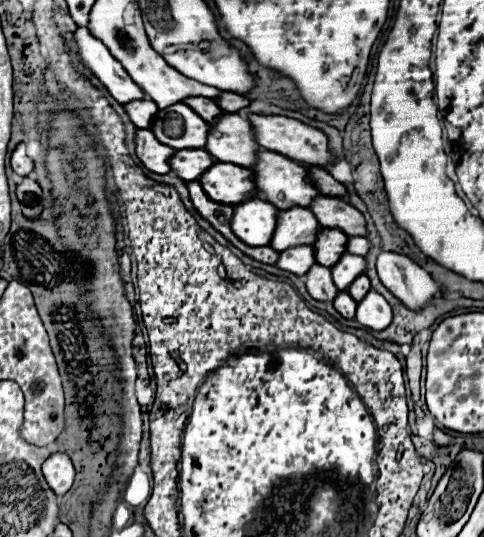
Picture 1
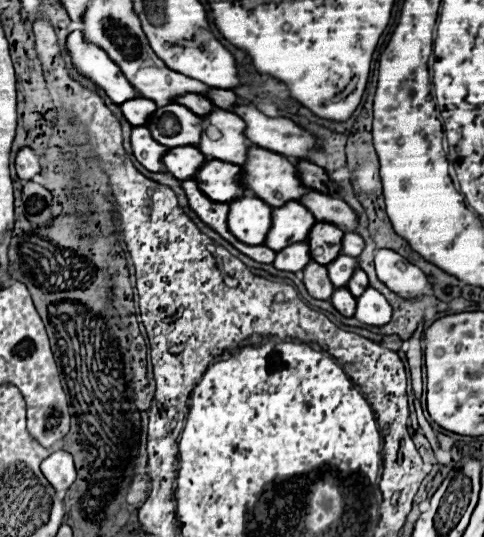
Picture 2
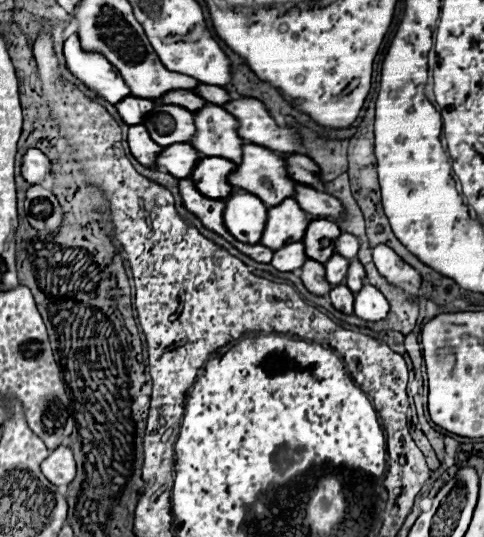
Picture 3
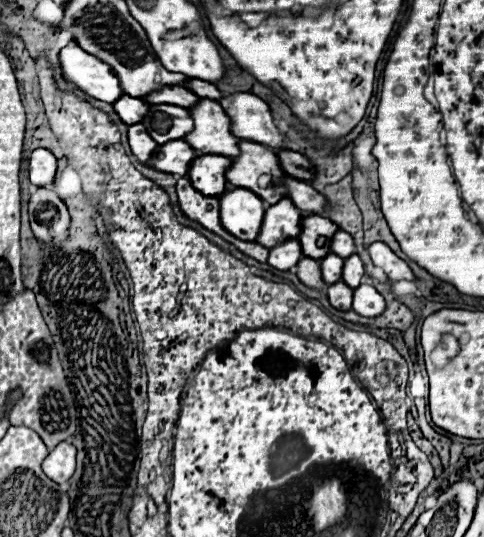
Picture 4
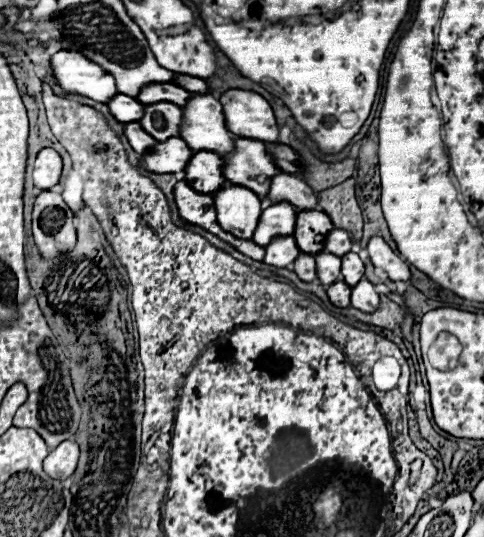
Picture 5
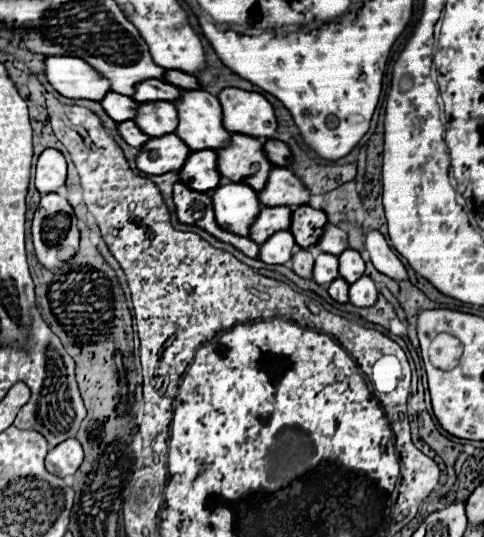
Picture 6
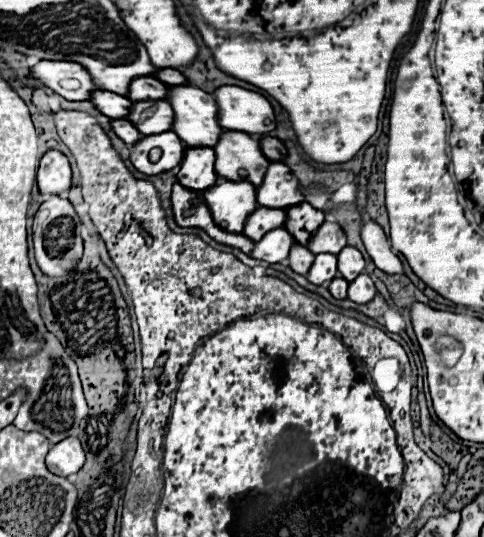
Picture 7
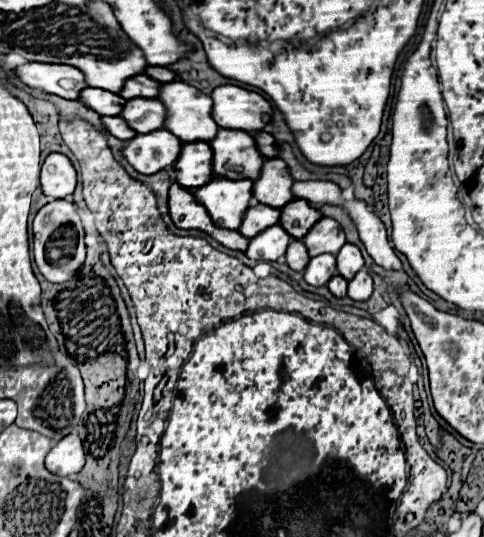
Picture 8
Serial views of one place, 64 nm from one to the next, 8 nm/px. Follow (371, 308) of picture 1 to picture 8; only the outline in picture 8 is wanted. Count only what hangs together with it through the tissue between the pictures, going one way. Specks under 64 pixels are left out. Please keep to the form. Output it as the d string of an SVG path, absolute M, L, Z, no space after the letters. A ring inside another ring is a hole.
M360 270L350 282L348 282L348 296L352 300L368 300L372 294L372 278L368 272Z

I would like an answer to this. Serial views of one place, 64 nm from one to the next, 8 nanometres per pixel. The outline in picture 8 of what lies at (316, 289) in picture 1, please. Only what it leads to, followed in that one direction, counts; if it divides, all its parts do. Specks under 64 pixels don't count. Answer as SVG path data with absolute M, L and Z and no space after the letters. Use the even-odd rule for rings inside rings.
M292 240L288 244L288 250L286 250L286 264L296 270L296 272L302 272L306 266L308 266L308 252L306 252L306 246L302 244L302 240Z

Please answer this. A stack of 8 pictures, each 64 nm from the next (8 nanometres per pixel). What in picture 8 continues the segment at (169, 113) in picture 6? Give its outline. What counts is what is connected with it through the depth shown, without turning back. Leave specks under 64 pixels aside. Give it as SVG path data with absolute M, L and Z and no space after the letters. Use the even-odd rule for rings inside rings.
M132 98L124 104L120 118L124 118L136 132L152 132L156 128L164 128L166 110L156 98Z

